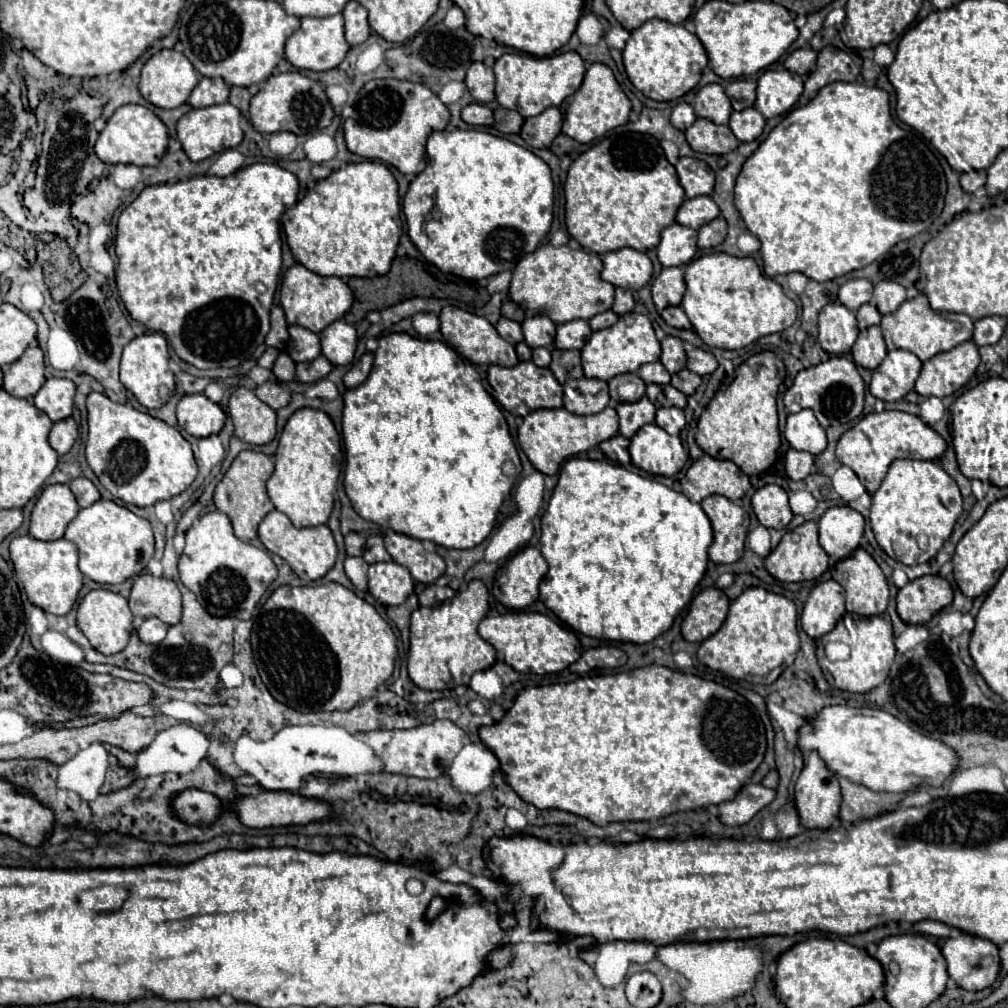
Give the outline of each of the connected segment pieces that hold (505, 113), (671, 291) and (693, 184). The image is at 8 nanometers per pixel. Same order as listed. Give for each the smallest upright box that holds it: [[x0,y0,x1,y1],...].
[[495,106,525,134],[653,268,685,312],[675,158,715,198]]

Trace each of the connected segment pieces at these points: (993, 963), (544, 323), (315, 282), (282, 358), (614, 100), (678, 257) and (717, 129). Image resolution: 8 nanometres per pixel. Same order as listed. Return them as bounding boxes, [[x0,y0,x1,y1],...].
[[941,934,999,990],[523,316,557,348],[279,264,353,332],[273,352,295,382],[563,64,631,144],[657,224,697,266],[685,118,739,154]]

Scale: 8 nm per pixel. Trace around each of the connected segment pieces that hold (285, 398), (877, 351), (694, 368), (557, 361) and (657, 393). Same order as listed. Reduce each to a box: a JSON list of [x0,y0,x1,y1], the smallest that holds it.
[[255,382,291,410],[851,326,887,370],[687,348,717,376],[549,348,583,384],[647,384,687,408]]

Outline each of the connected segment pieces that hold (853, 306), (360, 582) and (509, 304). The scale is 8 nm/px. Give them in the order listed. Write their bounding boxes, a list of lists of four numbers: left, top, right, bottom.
[[839,278,873,310],[345,556,369,590],[501,300,525,322]]

